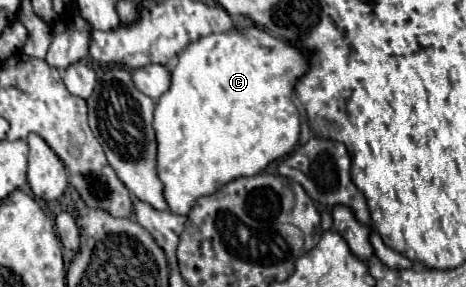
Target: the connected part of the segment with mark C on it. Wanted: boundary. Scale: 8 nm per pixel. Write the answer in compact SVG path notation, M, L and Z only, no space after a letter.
M253 26L253 28L245 28L243 32L245 32L245 36L237 36L237 32L209 34L209 36L203 36L201 40L189 44L179 54L175 72L171 70L171 86L169 86L169 90L157 100L155 118L153 118L153 130L155 130L155 138L157 138L157 176L163 182L163 196L165 196L165 202L167 202L167 206L169 206L169 210L173 214L187 216L187 212L193 208L193 204L195 204L195 200L199 196L213 194L217 188L225 186L229 180L235 180L235 178L241 178L241 176L259 174L261 170L267 168L267 164L271 164L273 160L279 160L285 154L289 154L295 148L297 140L299 140L299 112L297 112L297 108L295 108L295 104L291 100L291 94L293 94L295 82L307 70L307 56L303 56L297 48L285 44L283 40L269 36L263 28Z

